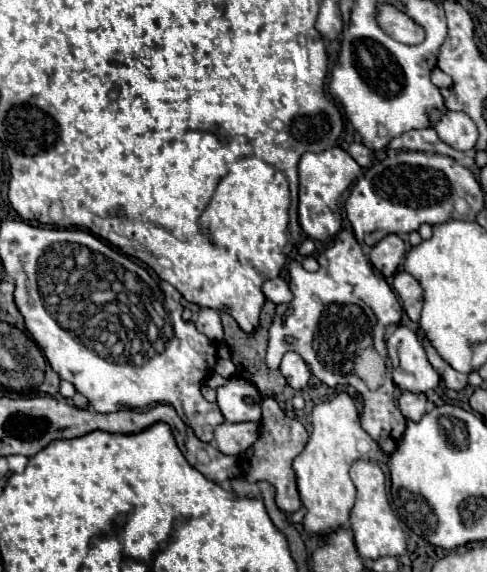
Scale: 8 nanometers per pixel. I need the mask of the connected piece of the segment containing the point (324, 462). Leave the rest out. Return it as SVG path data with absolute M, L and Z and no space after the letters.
M340 393L334 399L320 403L312 411L312 433L304 451L294 459L294 473L306 517L302 521L308 535L322 535L322 531L338 531L348 523L350 509L354 507L354 483L348 469L358 459L386 461L388 455L374 443L374 439L360 427L358 411L350 395Z

